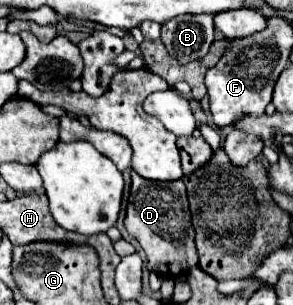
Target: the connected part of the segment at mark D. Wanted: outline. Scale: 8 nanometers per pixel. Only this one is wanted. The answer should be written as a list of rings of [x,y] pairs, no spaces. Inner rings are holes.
[[[132,171],[132,185],[130,185],[124,227],[144,249],[150,271],[156,271],[164,277],[178,277],[198,261],[198,253],[194,247],[194,227],[190,223],[186,185],[182,179],[158,183],[144,179],[136,171]]]

